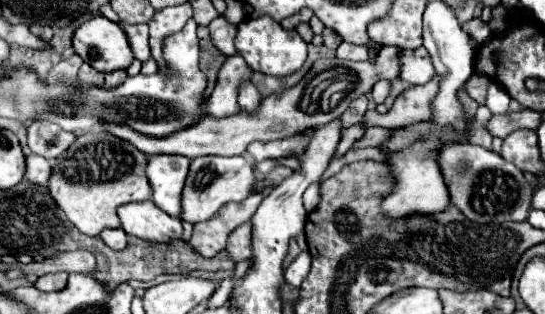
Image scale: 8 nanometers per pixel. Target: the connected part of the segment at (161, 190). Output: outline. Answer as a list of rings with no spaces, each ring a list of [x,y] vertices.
[[[152,155],[148,159],[148,167],[146,167],[146,175],[150,179],[154,197],[152,201],[166,213],[170,213],[172,217],[178,217],[182,213],[182,189],[188,177],[188,167],[190,167],[190,159],[182,157],[182,155]]]

